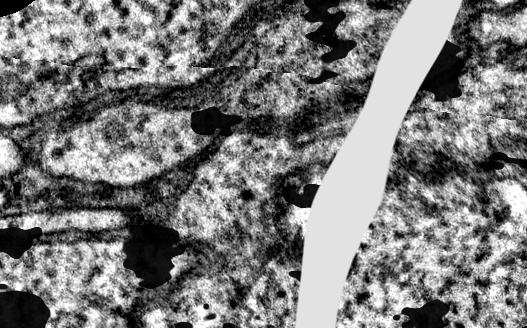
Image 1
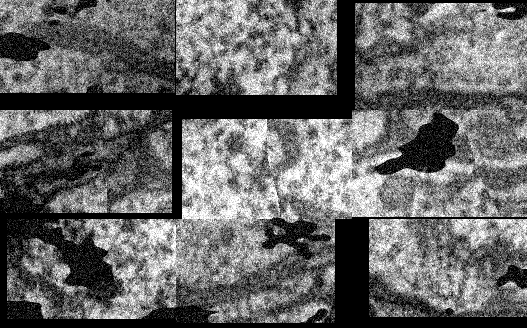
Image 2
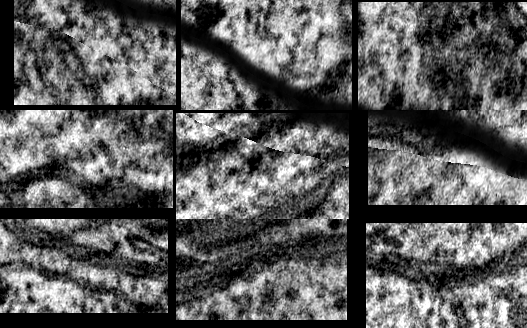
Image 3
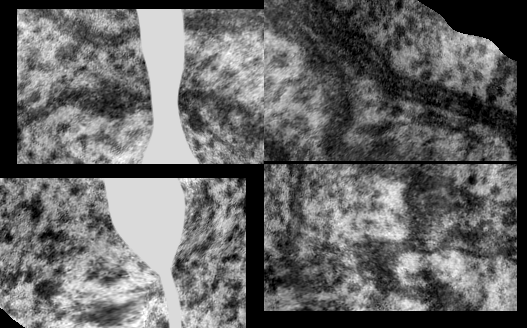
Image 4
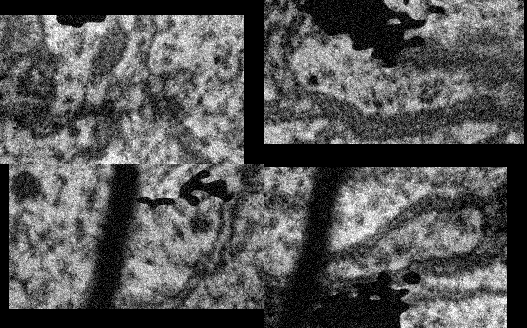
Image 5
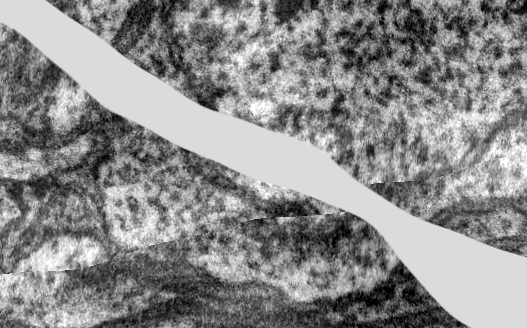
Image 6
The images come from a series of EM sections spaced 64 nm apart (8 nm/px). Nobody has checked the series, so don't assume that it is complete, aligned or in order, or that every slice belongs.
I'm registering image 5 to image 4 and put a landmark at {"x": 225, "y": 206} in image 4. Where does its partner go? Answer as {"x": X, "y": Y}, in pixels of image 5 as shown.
{"x": 69, "y": 269}

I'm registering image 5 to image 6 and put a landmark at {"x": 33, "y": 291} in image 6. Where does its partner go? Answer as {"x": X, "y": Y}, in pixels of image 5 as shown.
{"x": 352, "y": 78}

